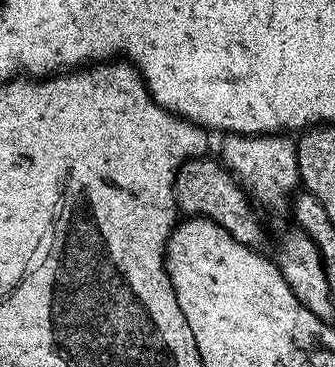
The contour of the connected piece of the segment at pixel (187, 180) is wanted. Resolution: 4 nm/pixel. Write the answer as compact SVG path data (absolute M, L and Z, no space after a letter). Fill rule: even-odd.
M203 156L193 161L186 161L177 172L176 208L189 217L209 217L218 225L222 225L237 241L242 241L250 247L260 246L260 241L265 237L265 229L261 226L260 219L253 214L254 202L240 181L220 160L209 160L208 156Z

